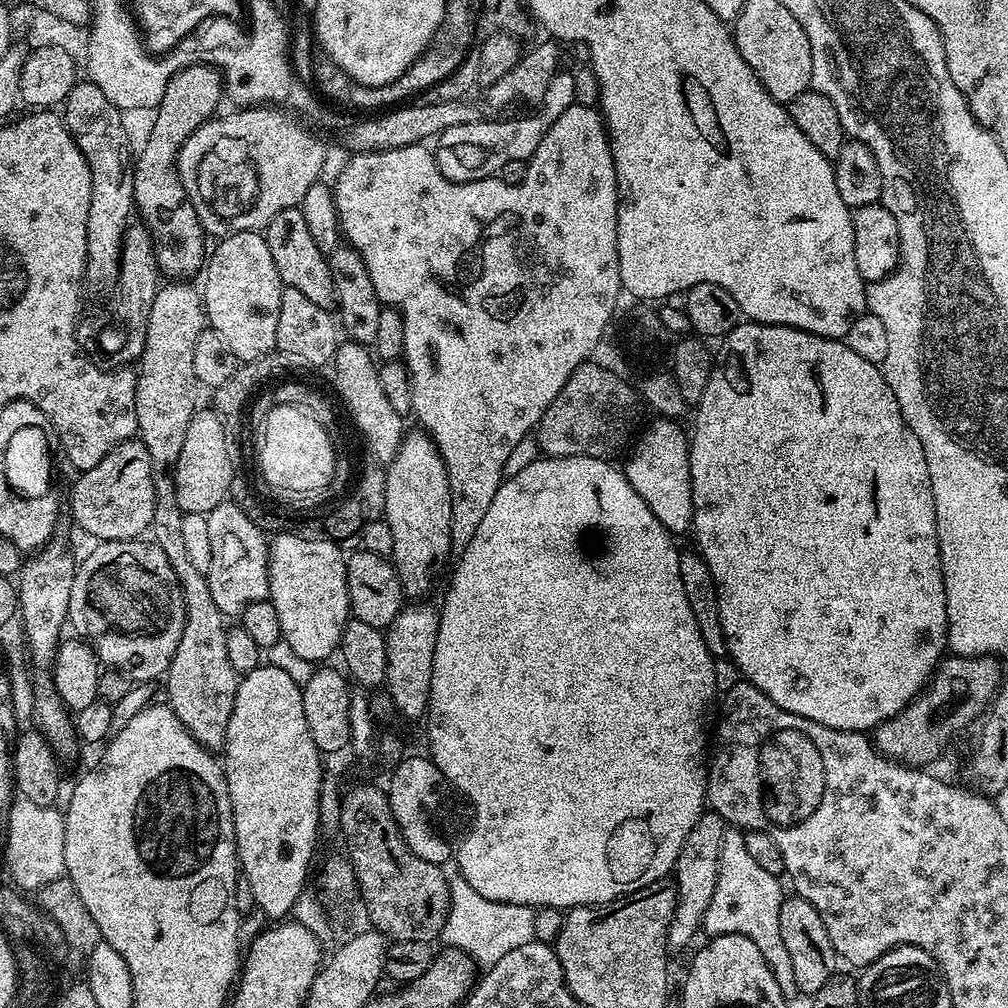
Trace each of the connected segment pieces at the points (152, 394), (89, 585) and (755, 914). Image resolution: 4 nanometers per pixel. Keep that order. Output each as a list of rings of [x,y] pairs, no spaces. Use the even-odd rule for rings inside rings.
[[[168,282],[154,298],[146,326],[146,342],[136,372],[136,424],[151,458],[151,472],[175,471],[190,418],[198,410],[194,374],[194,342],[206,327],[201,293],[188,282]]]
[[[144,538],[135,540],[106,540],[83,561],[79,561],[74,586],[70,590],[67,623],[77,637],[88,641],[101,665],[123,672],[133,682],[156,682],[171,666],[178,650],[184,628],[184,594],[166,554],[155,542]]]
[[[735,826],[725,827],[722,834],[722,854],[718,866],[718,886],[714,898],[704,915],[703,931],[713,936],[745,936],[758,946],[766,966],[772,971],[780,993],[786,998],[797,995],[794,970],[790,967],[790,954],[778,926],[780,907],[786,899],[786,892],[780,889],[781,881],[774,874],[762,870],[746,850],[744,832]]]

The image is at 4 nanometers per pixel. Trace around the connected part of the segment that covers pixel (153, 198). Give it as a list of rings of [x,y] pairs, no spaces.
[[[201,62],[189,64],[174,73],[166,86],[166,94],[162,94],[162,102],[158,105],[160,117],[157,118],[144,149],[141,152],[139,149],[134,160],[134,208],[157,243],[157,269],[168,278],[192,278],[188,276],[194,275],[196,271],[199,273],[206,264],[206,231],[180,181],[180,171],[176,169],[176,154],[194,128],[202,127],[209,118],[217,115],[216,107],[220,104],[220,96],[222,100],[222,76],[215,67]]]

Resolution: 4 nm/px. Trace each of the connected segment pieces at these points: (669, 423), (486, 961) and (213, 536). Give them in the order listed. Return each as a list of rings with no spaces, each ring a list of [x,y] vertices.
[[[652,418],[648,429],[639,433],[635,441],[636,449],[628,456],[628,461],[622,464],[624,477],[638,490],[638,498],[650,506],[654,518],[662,522],[668,532],[679,534],[688,532],[692,526],[692,475],[690,474],[690,436],[687,431],[679,428],[672,418]]]
[[[456,874],[449,879],[450,902],[446,926],[440,938],[447,947],[462,950],[477,965],[489,968],[499,962],[511,950],[533,943],[536,932],[535,909],[529,905],[498,903],[484,899],[473,887],[469,886],[464,876]]]
[[[225,502],[214,506],[214,510],[207,512],[208,525],[210,526],[210,570],[206,573],[207,580],[210,588],[210,595],[214,598],[214,604],[220,612],[223,613],[225,617],[230,618],[230,616],[235,617],[237,614],[244,611],[246,606],[250,606],[254,602],[259,600],[269,599],[268,594],[268,546],[270,543],[269,537],[266,535],[263,528],[260,528],[258,525],[250,519],[247,511],[241,508],[239,504],[235,502]]]

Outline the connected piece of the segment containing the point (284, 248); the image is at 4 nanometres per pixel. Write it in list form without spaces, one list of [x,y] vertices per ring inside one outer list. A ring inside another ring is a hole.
[[[297,206],[279,211],[264,229],[264,237],[270,246],[270,254],[281,283],[287,288],[300,290],[310,302],[329,309],[334,302],[332,268],[328,264],[327,255],[319,250],[307,229],[303,209]]]

